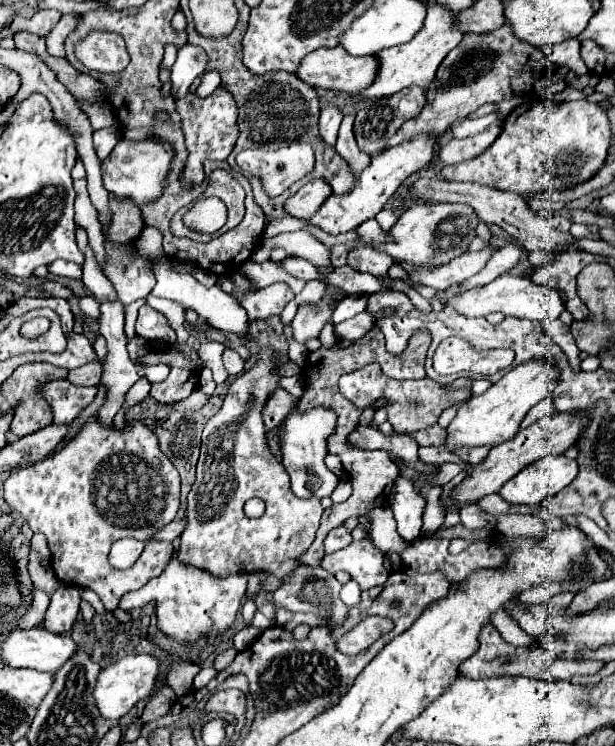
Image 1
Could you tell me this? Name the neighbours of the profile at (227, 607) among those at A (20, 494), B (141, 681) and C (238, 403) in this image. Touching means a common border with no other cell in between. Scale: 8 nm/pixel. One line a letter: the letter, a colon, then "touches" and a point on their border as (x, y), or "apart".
A: touches (147, 582)
B: apart
C: touches (206, 570)

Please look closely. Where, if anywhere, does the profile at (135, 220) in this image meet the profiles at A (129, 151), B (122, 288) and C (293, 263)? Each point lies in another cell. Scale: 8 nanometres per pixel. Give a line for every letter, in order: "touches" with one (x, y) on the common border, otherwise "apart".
A: touches (124, 197)
B: touches (114, 241)
C: apart

